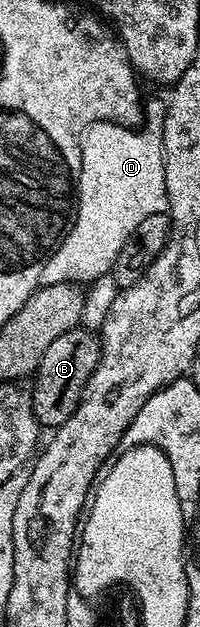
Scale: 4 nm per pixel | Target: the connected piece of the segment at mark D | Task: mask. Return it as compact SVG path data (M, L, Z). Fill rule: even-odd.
M148 98L144 102L144 119L139 130L113 121L95 121L80 138L81 171L76 178L76 214L61 247L50 257L42 271L41 283L55 285L71 283L89 285L108 274L121 247L144 219L166 212L168 193L165 191L164 127L167 104L164 98Z

